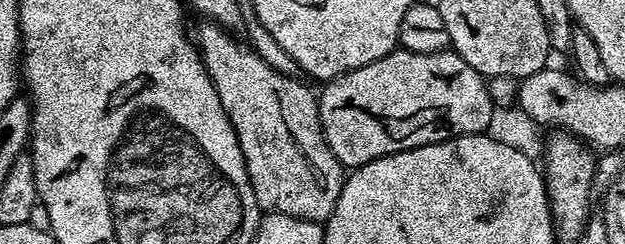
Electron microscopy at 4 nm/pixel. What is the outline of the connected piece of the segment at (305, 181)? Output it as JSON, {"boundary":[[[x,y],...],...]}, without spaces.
{"boundary":[[[204,21],[202,25],[199,40],[197,39],[199,56],[213,80],[213,88],[217,88],[217,96],[221,96],[221,108],[225,108],[237,132],[241,152],[245,156],[247,175],[260,211],[326,223],[337,204],[337,196],[341,196],[345,168],[339,163],[337,156],[333,156],[323,135],[316,91],[313,92],[305,83],[274,70],[261,55],[239,46],[235,39],[238,37],[232,36],[222,26],[208,21]]]}

